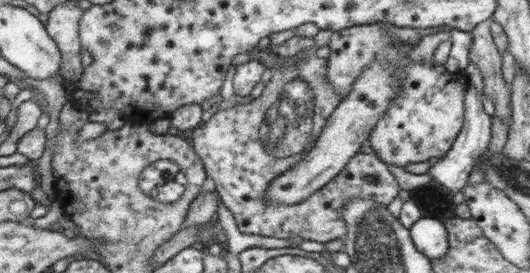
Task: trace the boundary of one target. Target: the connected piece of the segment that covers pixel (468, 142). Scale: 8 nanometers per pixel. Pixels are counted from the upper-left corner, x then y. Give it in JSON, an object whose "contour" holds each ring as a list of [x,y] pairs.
{"contour":[[[469,61],[465,69],[461,72],[466,77],[466,87],[464,88],[465,120],[464,127],[461,128],[456,142],[449,148],[448,154],[441,157],[440,161],[433,162],[433,166],[428,170],[431,180],[445,187],[453,195],[461,191],[467,181],[467,178],[476,166],[477,157],[481,156],[491,138],[490,134],[490,116],[484,113],[481,104],[482,94],[482,76],[474,62]]]}

